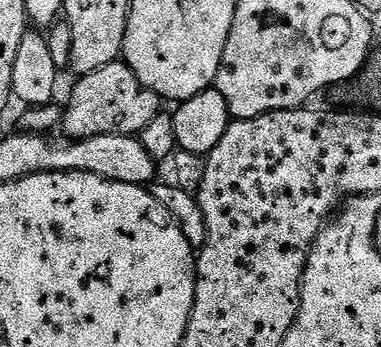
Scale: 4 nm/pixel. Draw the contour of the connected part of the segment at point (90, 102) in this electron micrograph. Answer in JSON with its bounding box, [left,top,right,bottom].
[61,61,160,141]

